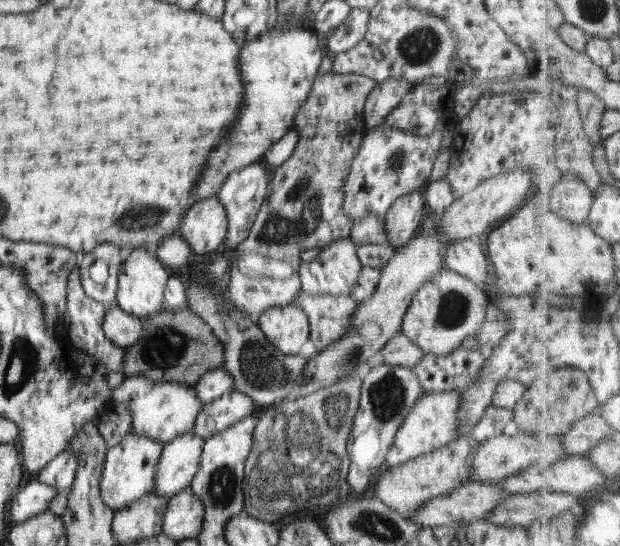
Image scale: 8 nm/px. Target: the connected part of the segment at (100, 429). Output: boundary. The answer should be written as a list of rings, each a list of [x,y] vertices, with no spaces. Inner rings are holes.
[[[109,400],[104,408],[104,413],[97,414],[92,423],[96,431],[106,442],[107,450],[120,444],[123,437],[130,433],[132,416],[125,405]]]

